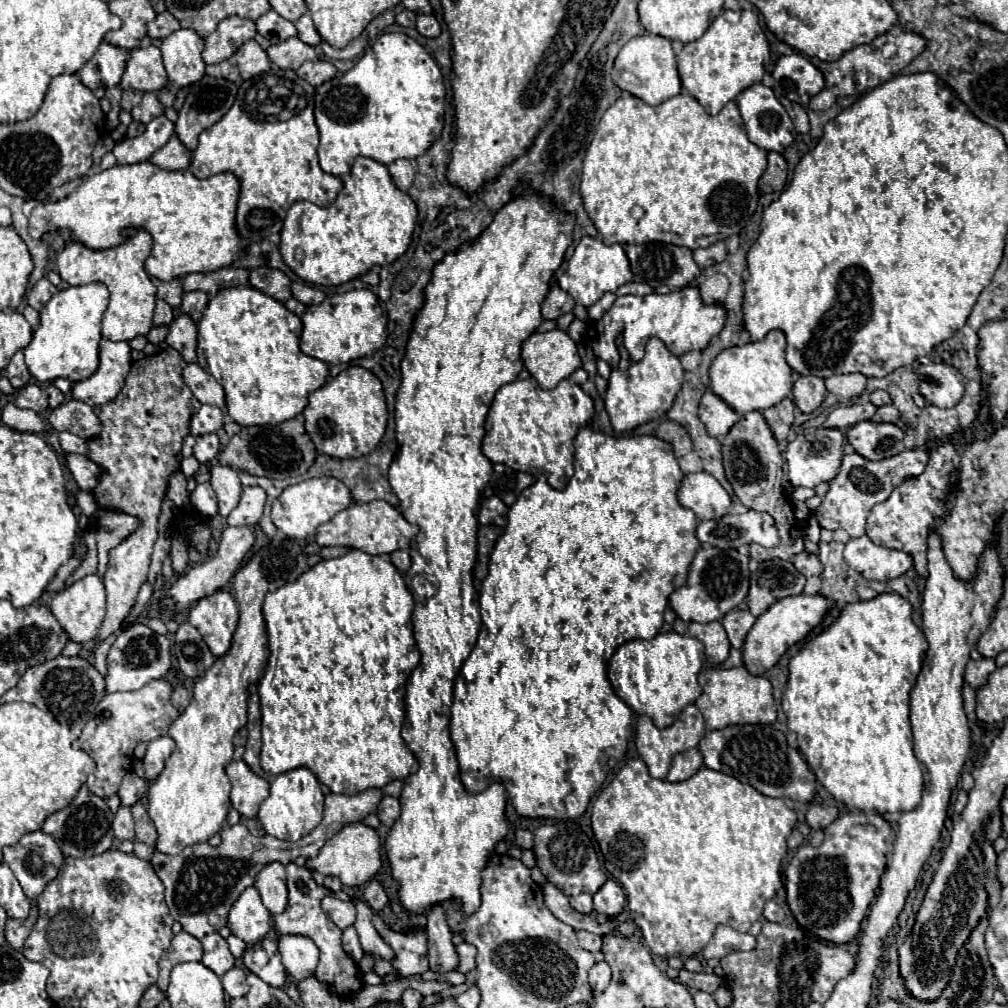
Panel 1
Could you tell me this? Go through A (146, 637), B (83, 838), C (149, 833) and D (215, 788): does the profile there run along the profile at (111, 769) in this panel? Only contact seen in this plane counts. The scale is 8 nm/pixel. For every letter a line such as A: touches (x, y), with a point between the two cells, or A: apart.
A: touches (135, 689)
B: touches (94, 793)
C: apart
D: touches (171, 723)

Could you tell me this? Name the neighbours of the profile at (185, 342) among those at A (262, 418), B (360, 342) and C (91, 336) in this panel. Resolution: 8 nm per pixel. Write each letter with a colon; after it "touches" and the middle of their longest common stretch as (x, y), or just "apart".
A: touches (197, 343)
B: apart
C: apart

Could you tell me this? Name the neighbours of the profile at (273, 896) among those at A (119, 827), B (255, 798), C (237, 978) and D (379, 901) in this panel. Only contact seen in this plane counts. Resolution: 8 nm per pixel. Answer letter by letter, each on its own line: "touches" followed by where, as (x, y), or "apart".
A: apart
B: apart
C: apart
D: apart

